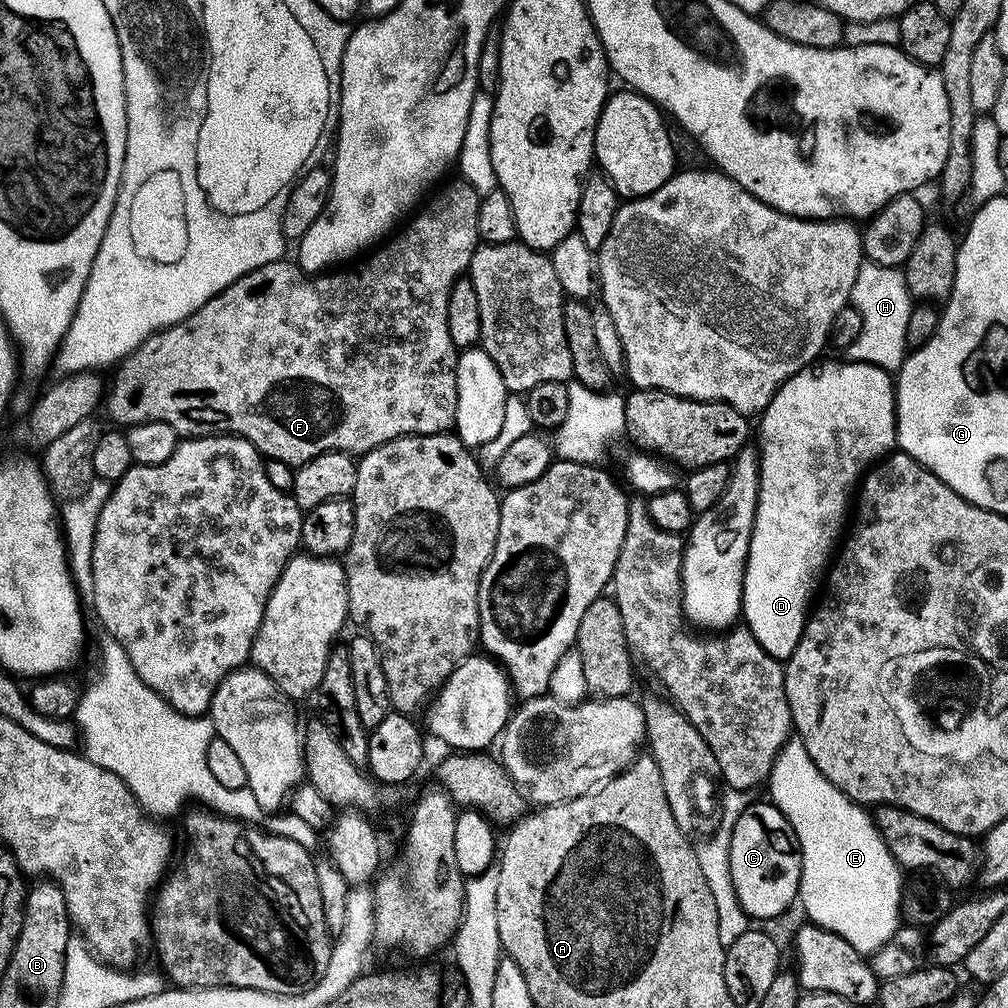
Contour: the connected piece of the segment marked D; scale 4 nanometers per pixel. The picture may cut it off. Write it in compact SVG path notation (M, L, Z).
M827 359L823 362L813 362L798 374L794 374L790 377L789 380L776 391L774 398L768 403L768 407L764 409L758 420L758 423L760 423L760 444L758 443L758 451L760 454L760 489L758 490L756 521L752 527L752 541L750 542L750 550L748 551L748 565L744 568L742 620L746 627L752 631L754 638L758 638L762 650L766 650L771 656L781 662L787 661L802 638L804 624L808 621L810 615L810 605L813 603L814 597L821 587L822 577L825 575L826 569L829 567L830 561L834 556L832 547L835 546L836 539L838 539L838 544L842 533L845 531L846 520L844 524L844 515L846 515L847 512L849 515L850 512L850 504L848 508L848 495L850 495L851 492L853 495L853 493L857 491L862 477L877 463L877 461L889 455L889 453L897 447L896 394L894 391L893 377L873 364L854 364L851 362L835 364L832 360L826 360Z

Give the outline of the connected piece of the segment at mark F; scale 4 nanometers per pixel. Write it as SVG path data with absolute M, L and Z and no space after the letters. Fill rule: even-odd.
M467 182L459 183L442 189L428 205L427 203L423 205L424 216L413 215L407 221L408 229L405 232L395 233L396 240L400 243L400 261L397 264L396 248L388 244L385 248L377 247L367 257L369 260L364 265L353 263L327 274L303 272L299 264L288 258L266 262L266 266L250 270L245 276L226 286L226 290L207 300L201 308L194 310L194 314L190 314L182 322L171 324L168 328L161 328L159 332L148 337L132 355L124 357L122 363L115 369L116 377L110 380L110 387L102 401L103 411L108 411L109 418L116 423L113 425L149 424L157 420L170 426L180 438L184 436L216 438L221 434L241 436L243 440L250 441L260 451L261 456L293 466L305 464L310 458L323 452L346 452L359 458L394 438L411 435L429 436L455 429L458 350L450 338L450 326L446 326L446 302L450 298L454 282L467 273L470 258L481 243L478 234L478 206L481 195Z

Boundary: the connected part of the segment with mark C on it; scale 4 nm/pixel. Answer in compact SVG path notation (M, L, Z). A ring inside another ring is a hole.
M749 803L736 820L729 842L729 870L737 898L749 917L768 920L794 904L800 890L800 853L790 822L775 804Z

